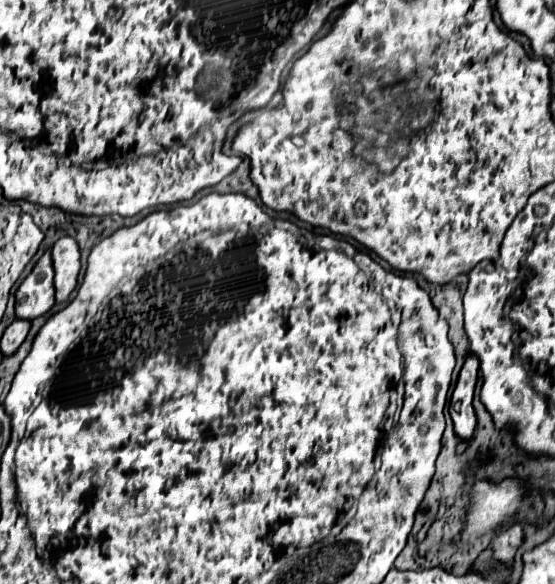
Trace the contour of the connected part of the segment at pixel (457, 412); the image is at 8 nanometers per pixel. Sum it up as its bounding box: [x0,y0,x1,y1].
[449,356,479,442]

